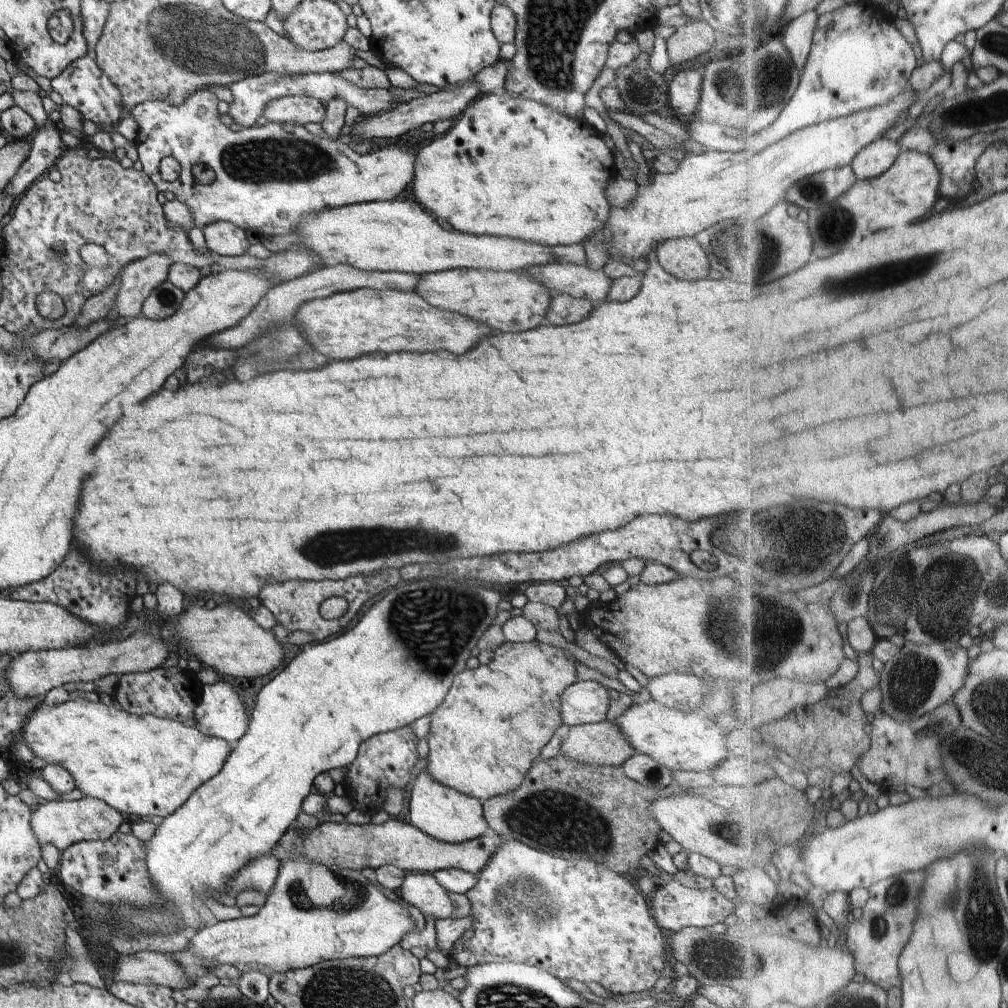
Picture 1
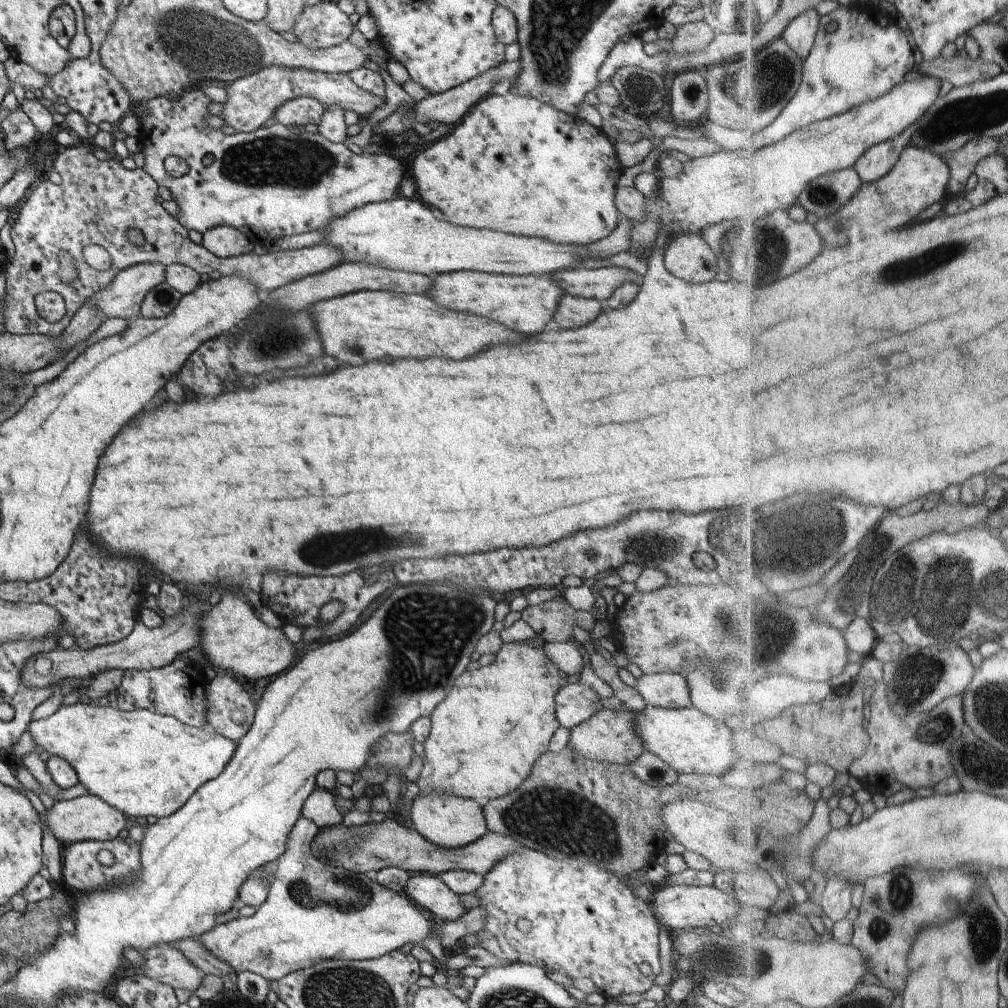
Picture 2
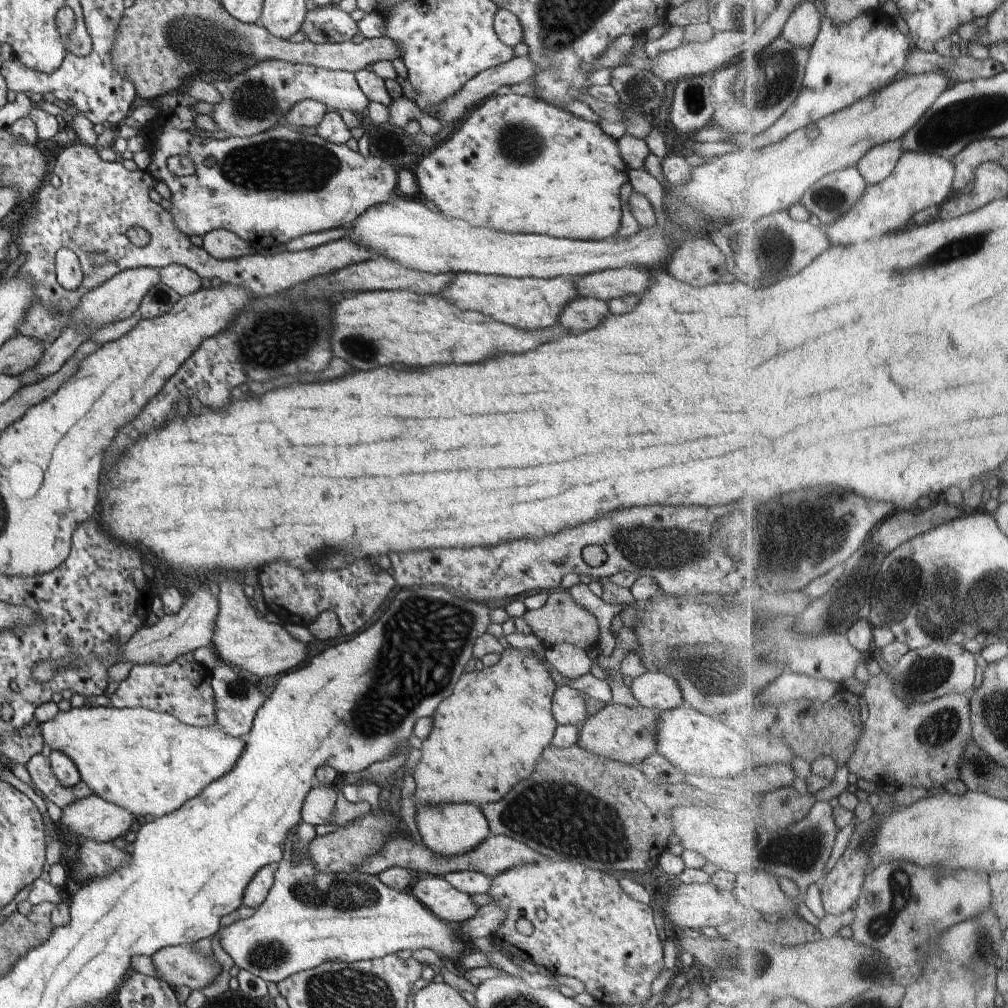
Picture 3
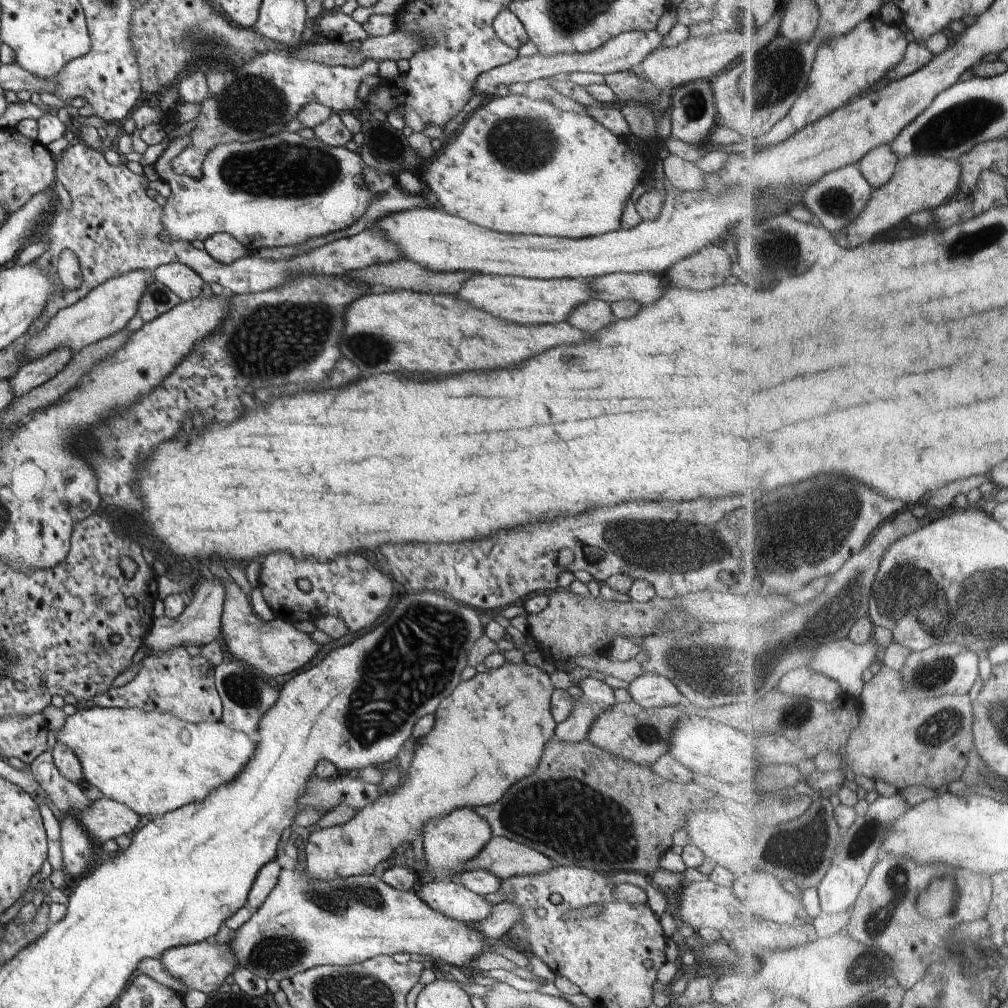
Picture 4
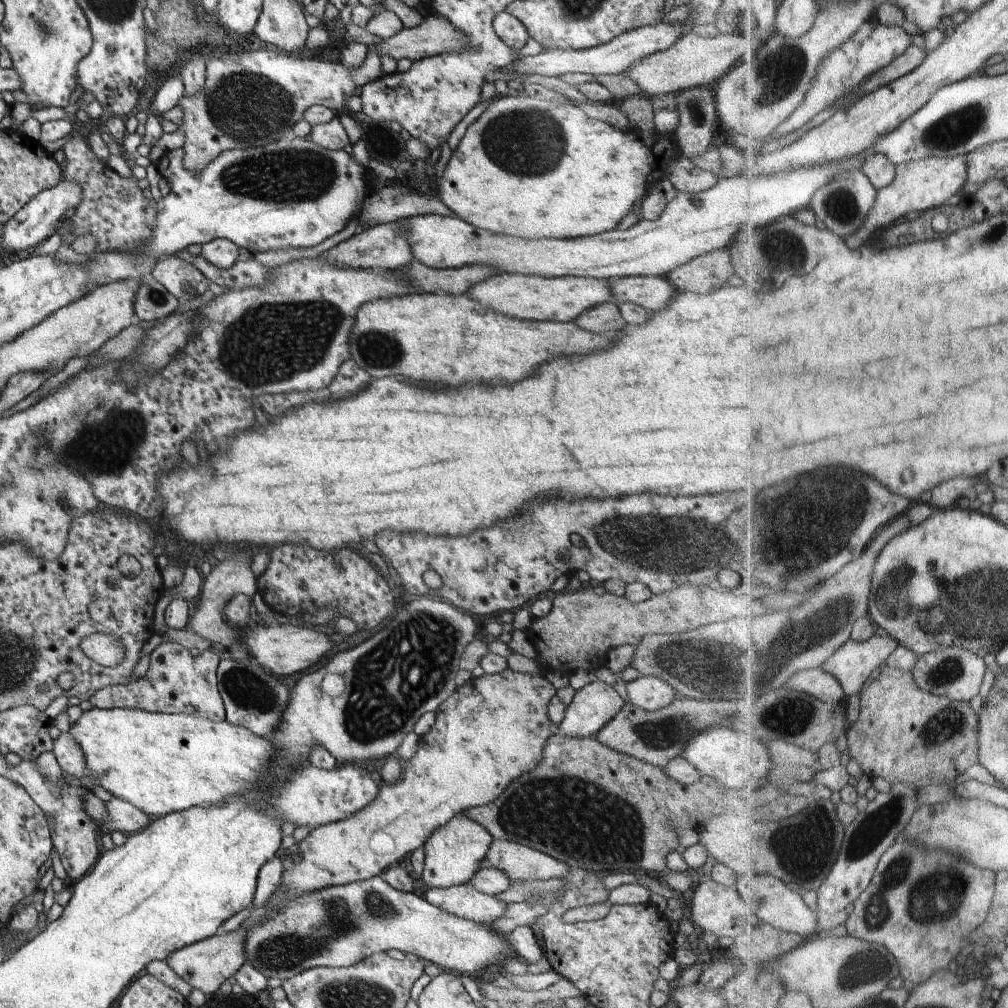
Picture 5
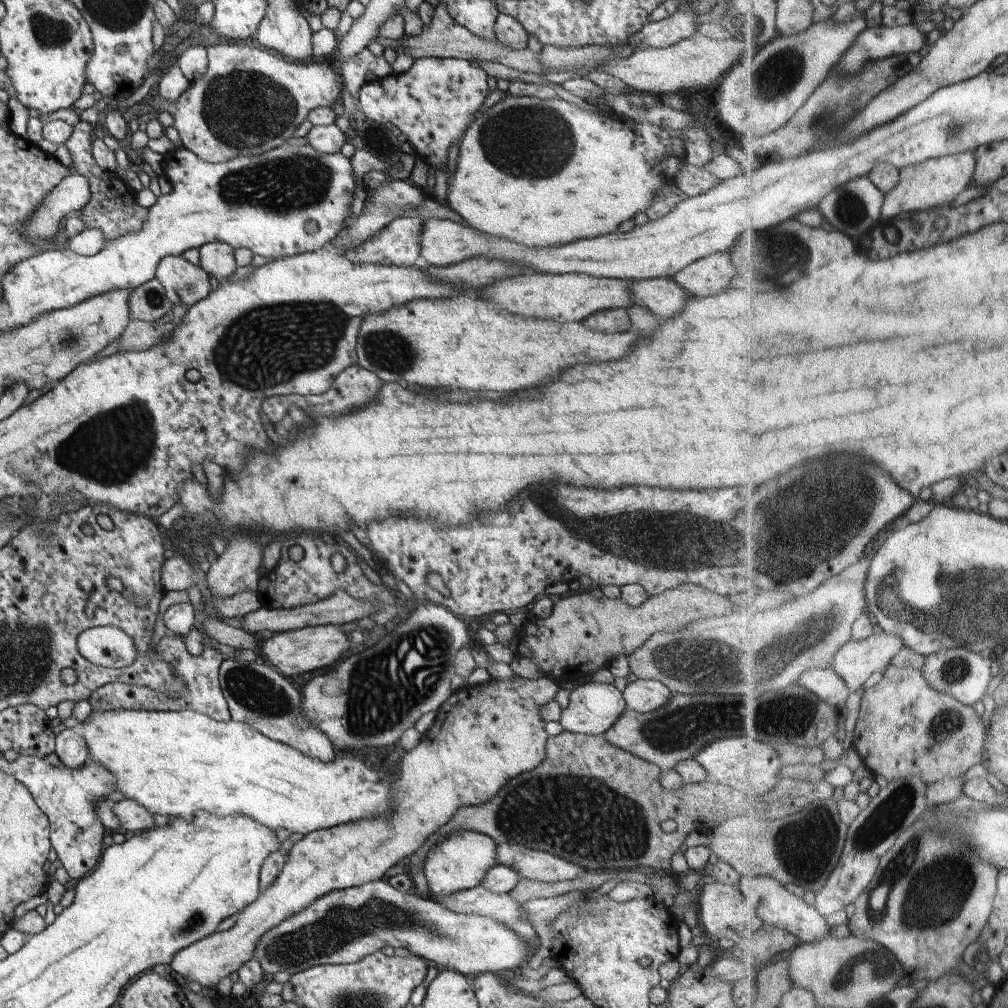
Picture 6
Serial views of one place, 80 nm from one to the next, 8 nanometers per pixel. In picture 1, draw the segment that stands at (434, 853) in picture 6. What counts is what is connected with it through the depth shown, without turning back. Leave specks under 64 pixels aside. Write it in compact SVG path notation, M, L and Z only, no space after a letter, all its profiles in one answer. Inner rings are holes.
M426 770L421 771L410 790L410 822L432 838L447 843L459 843L477 839L489 833L483 803L476 797L458 792L445 784L440 784Z

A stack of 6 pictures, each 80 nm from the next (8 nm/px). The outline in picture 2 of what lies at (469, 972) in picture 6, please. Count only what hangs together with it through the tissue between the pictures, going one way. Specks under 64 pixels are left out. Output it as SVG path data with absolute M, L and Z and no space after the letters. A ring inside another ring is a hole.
M301 818L296 822L289 835L285 852L275 863L273 880L266 902L253 916L240 917L226 924L217 924L212 930L202 934L200 944L220 959L227 961L236 972L254 972L266 978L268 982L278 981L288 974L311 968L324 960L372 960L387 953L400 950L404 945L422 945L430 936L433 928L430 919L417 909L416 904L403 893L396 893L371 880L364 873L333 867L322 859L317 859L311 852L311 844L319 832L319 827Z

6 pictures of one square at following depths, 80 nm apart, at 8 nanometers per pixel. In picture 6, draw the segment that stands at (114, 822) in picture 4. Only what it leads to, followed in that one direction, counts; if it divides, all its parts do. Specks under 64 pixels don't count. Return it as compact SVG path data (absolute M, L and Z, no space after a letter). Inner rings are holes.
M124 799L111 803L113 813L118 817L120 831L126 835L139 833L144 829L156 826L152 814L135 800Z

